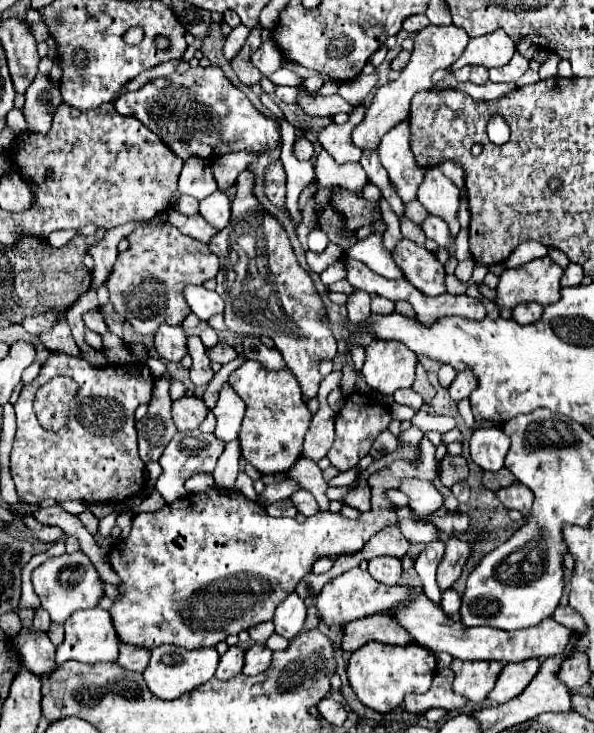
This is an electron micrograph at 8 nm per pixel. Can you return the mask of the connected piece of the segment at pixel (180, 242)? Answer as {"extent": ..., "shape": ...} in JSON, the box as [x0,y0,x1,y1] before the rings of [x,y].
{"extent":[106,222,218,334],"shape":[[[168,222],[136,228],[128,236],[128,242],[128,250],[118,254],[114,272],[106,282],[116,312],[122,314],[138,334],[154,334],[160,324],[180,326],[190,314],[184,288],[188,284],[200,286],[214,278],[218,274],[218,258],[210,252],[208,244],[180,234],[178,228]]]}

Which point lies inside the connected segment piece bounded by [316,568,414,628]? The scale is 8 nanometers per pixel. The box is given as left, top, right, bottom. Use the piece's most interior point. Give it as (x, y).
(355, 594)

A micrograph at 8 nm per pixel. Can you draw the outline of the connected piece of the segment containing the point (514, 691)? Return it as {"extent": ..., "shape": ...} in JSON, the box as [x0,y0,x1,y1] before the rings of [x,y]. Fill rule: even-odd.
{"extent":[490,660,540,704],"shape":[[[524,660],[522,664],[506,664],[502,668],[502,676],[498,676],[498,684],[494,686],[494,692],[490,692],[490,700],[496,704],[504,704],[512,698],[516,698],[536,676],[540,668],[540,660]]]}

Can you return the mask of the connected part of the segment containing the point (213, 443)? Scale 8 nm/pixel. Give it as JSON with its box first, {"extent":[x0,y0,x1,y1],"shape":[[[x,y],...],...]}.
{"extent":[154,428,224,504],"shape":[[[198,428],[196,430],[186,430],[186,432],[176,432],[176,436],[168,442],[168,446],[164,448],[164,452],[158,460],[158,464],[162,466],[162,474],[158,476],[154,488],[162,494],[166,504],[172,504],[172,502],[184,498],[186,496],[184,482],[192,474],[200,474],[200,472],[212,474],[214,468],[216,468],[216,460],[222,454],[222,450],[224,450],[224,444],[214,434],[204,434]]]}

